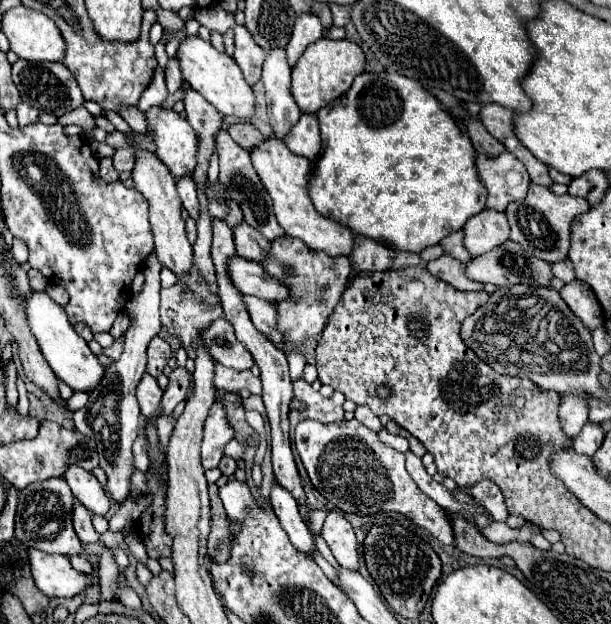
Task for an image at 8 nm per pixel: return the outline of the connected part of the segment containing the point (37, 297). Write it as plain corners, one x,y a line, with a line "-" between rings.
31,290
23,298
23,306
25,306
27,324
31,328
31,334
35,336
41,354
45,356
47,364
53,368
57,378
63,380
73,390
85,390
85,392
93,390
101,382
105,366
95,358
95,354
89,350
87,342
75,332
75,328
67,320
65,310
57,302
53,302
47,296
47,292
35,292
35,290

